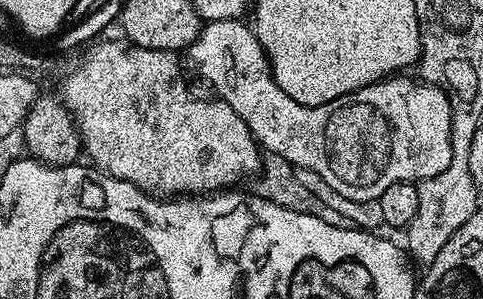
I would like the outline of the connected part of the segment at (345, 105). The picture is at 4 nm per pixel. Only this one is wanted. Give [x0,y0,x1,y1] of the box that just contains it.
[186,18,452,203]

